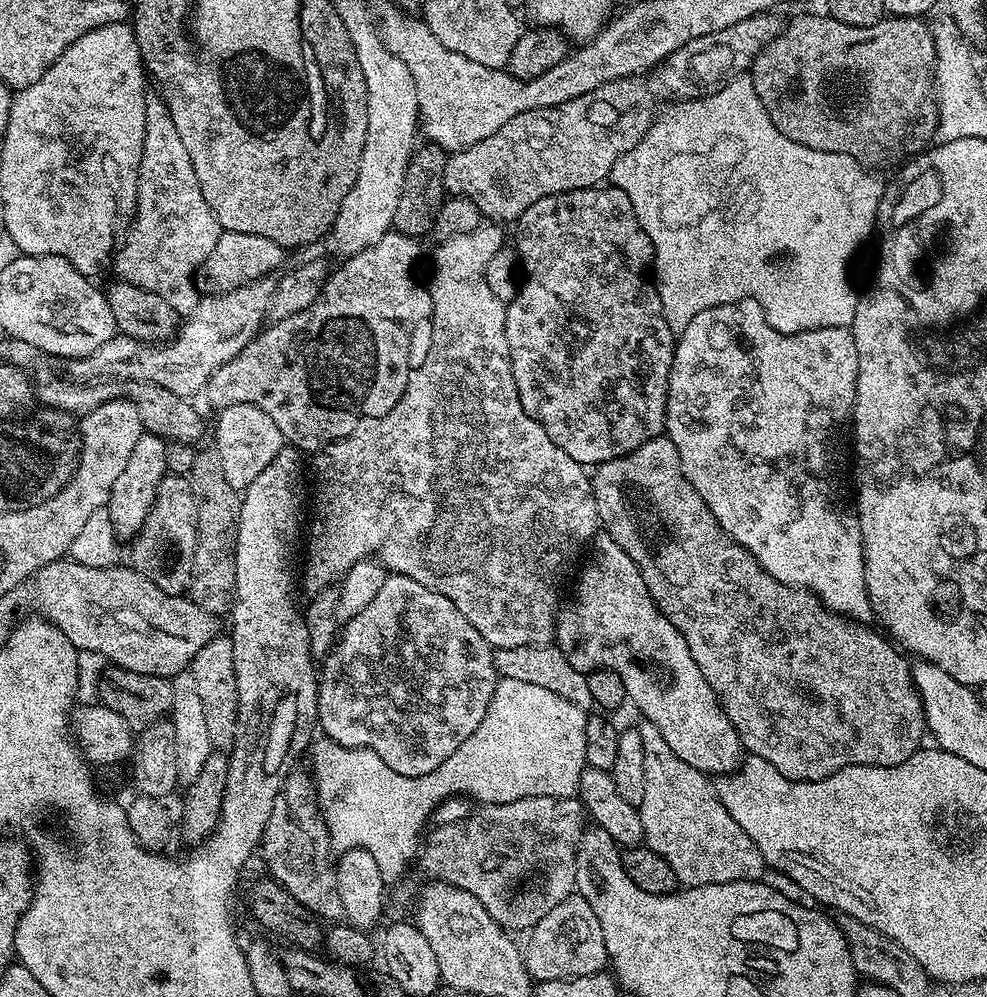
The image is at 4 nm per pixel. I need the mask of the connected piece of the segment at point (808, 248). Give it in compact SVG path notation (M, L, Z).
M745 74L732 80L718 94L710 94L706 98L697 100L681 100L673 102L661 111L650 130L618 162L614 162L610 180L615 187L620 188L630 198L630 206L634 206L638 222L642 230L650 238L656 255L654 257L654 280L664 317L673 333L679 334L686 330L686 326L702 310L710 310L714 306L723 304L737 304L739 300L756 300L762 306L764 317L774 322L774 327L782 334L805 332L815 328L848 328L851 325L856 306L858 292L852 289L848 281L848 263L852 255L867 242L873 239L874 229L878 224L880 215L880 200L884 196L885 181L879 180L875 171L864 167L860 161L846 154L834 154L804 146L786 138L782 130L770 118L766 106L762 106L762 98L752 85L751 75Z

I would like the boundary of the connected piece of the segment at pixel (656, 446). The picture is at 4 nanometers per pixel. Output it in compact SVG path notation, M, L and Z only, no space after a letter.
M656 436L650 442L642 442L638 450L595 465L590 479L601 525L606 529L607 535L611 536L614 542L618 542L618 546L622 546L622 550L626 550L630 558L634 558L653 602L660 613L678 629L682 638L686 638L686 646L690 646L690 654L694 654L694 662L698 662L702 678L710 682L721 708L740 735L741 745L751 755L770 762L770 766L774 766L774 770L778 770L778 774L788 780L821 780L851 764L865 764L875 768L898 766L906 762L906 758L920 751L926 740L924 707L916 692L916 683L912 681L909 661L904 661L905 655L901 649L879 631L871 632L867 623L831 612L812 592L804 588L791 588L789 584L778 582L741 544L731 540L706 506L706 502L702 502L698 490L694 490L694 486L686 478L678 450L669 436Z

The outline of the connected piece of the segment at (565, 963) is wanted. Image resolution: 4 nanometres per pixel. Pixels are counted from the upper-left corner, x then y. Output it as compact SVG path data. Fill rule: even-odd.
M579 894L567 896L542 922L531 928L528 948L524 952L524 964L533 981L573 980L589 976L595 972L605 971L609 967L608 951L604 941L602 926L598 926L598 918Z

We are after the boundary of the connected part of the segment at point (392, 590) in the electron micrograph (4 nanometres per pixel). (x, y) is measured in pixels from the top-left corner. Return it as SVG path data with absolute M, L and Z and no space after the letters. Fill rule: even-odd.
M395 574L385 575L382 586L378 589L377 596L370 602L370 606L366 606L366 610L354 614L354 618L350 618L339 629L338 639L329 649L327 655L323 657L322 663L318 668L316 686L318 694L316 718L319 731L324 731L321 733L327 739L338 742L347 748L374 750L374 754L378 754L378 758L382 758L382 762L386 762L386 766L390 766L390 770L396 770L403 776L421 776L438 770L438 766L442 766L442 762L446 762L446 758L450 758L454 754L454 750L458 750L458 746L462 746L462 742L466 742L466 738L470 738L470 734L474 734L474 730L478 730L482 718L486 718L490 698L494 698L498 679L492 645L484 641L482 634L478 634L478 630L474 630L474 626L470 626L470 622L466 622L466 618L460 613L458 606L454 606L454 602L450 602L450 598L430 590L430 586L422 586L422 582L414 582L414 578L409 576Z

